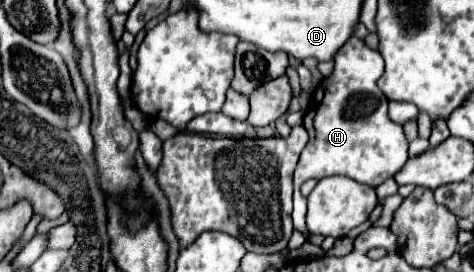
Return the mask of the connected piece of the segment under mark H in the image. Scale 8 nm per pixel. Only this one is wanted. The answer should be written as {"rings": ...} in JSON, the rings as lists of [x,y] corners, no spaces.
{"rings":[[[351,37],[345,45],[355,45],[355,49],[353,47],[341,47],[337,51],[333,73],[329,77],[325,77],[321,81],[321,85],[315,89],[311,105],[307,107],[305,117],[303,117],[303,127],[309,133],[309,141],[307,141],[305,149],[301,151],[301,157],[299,157],[297,169],[295,169],[295,179],[293,179],[293,225],[299,233],[305,235],[305,239],[311,237],[305,223],[307,198],[301,195],[299,187],[307,179],[323,179],[323,177],[329,177],[329,175],[345,175],[345,177],[351,177],[359,183],[377,187],[387,177],[393,177],[395,173],[399,173],[403,169],[405,161],[409,159],[409,155],[407,155],[409,143],[405,139],[403,127],[389,119],[389,115],[387,115],[387,103],[389,101],[385,99],[385,95],[377,87],[377,79],[383,73],[383,59],[381,59],[379,51],[367,47],[357,37]]]}

